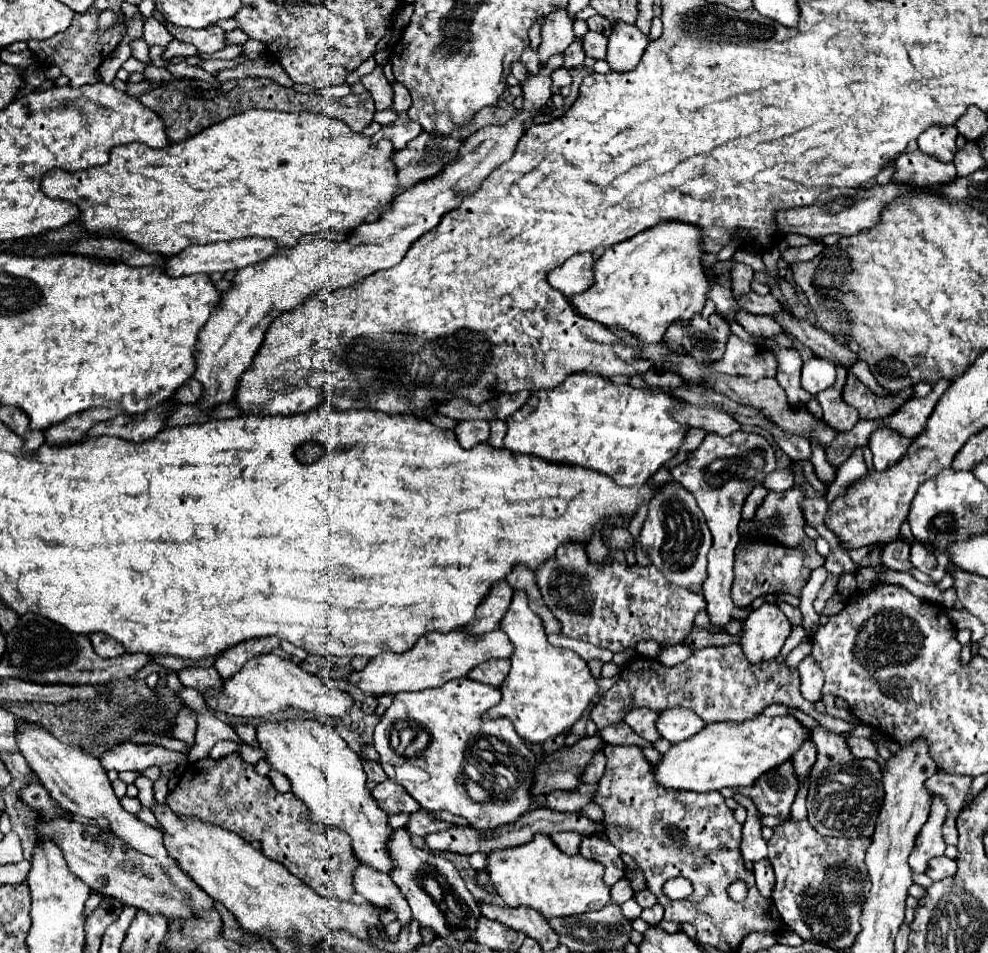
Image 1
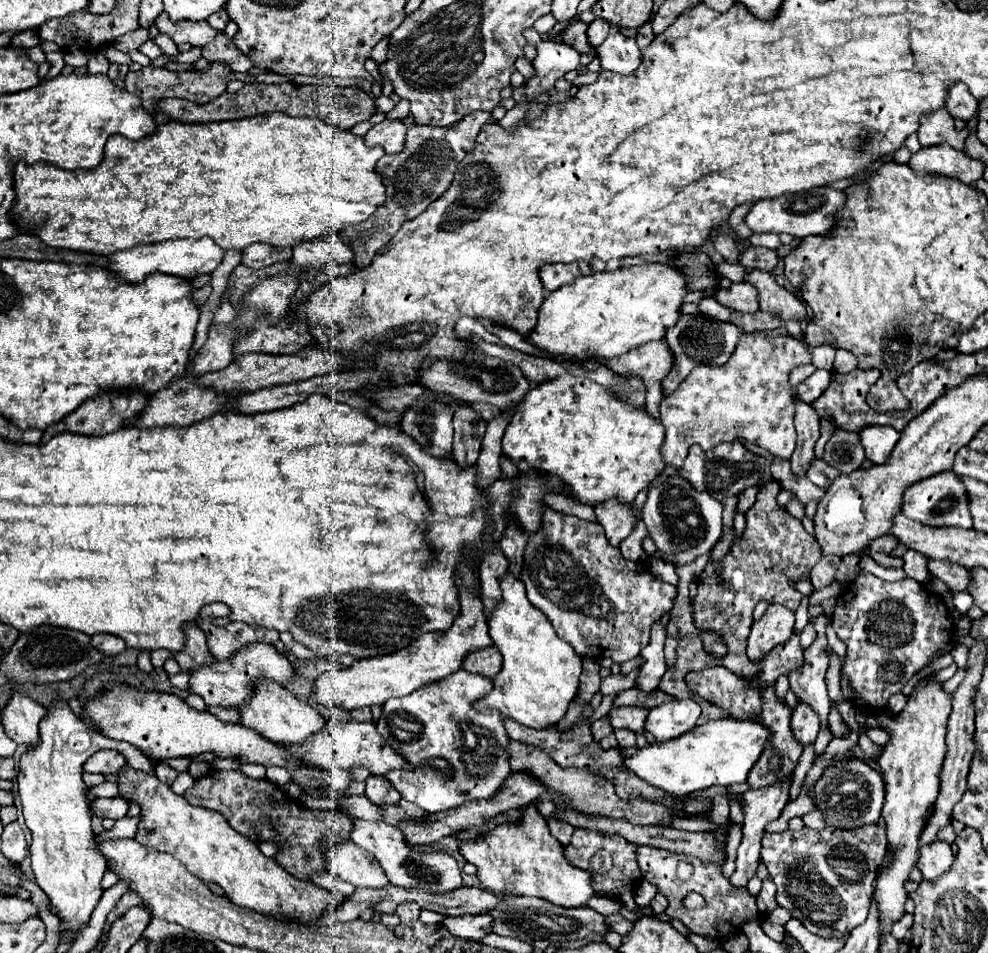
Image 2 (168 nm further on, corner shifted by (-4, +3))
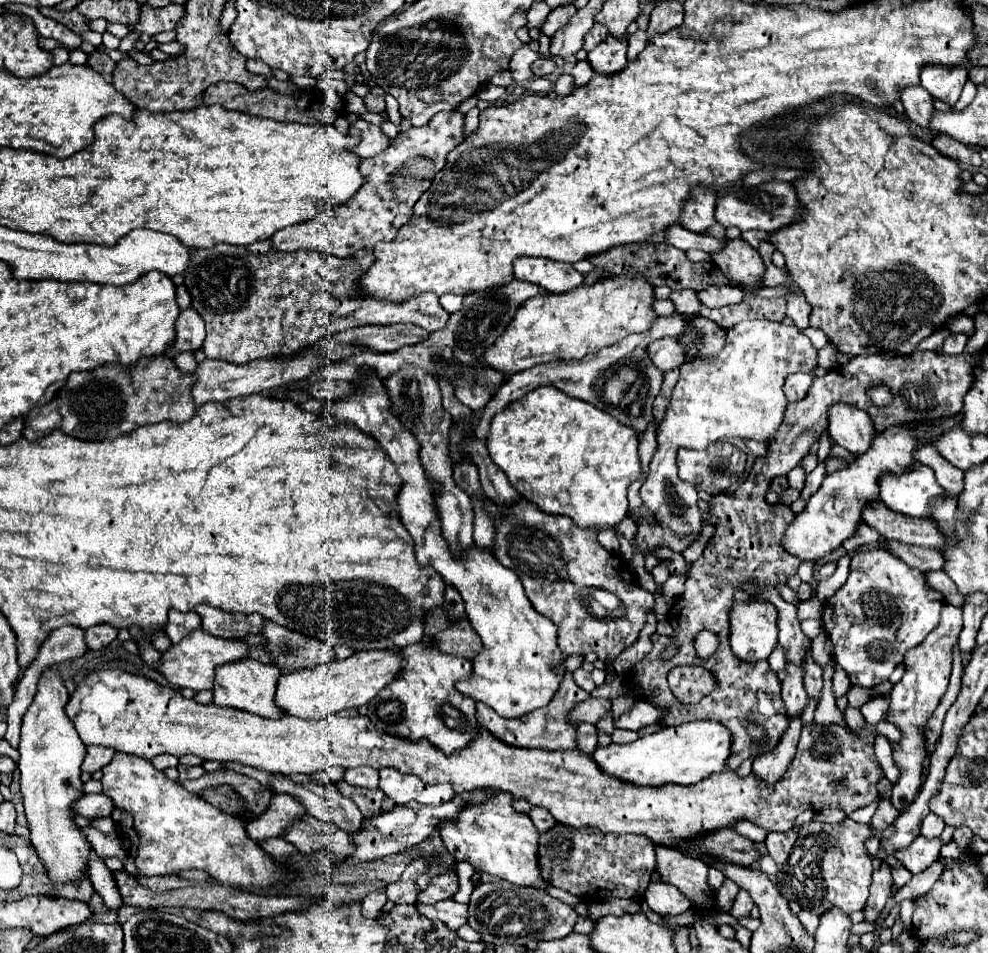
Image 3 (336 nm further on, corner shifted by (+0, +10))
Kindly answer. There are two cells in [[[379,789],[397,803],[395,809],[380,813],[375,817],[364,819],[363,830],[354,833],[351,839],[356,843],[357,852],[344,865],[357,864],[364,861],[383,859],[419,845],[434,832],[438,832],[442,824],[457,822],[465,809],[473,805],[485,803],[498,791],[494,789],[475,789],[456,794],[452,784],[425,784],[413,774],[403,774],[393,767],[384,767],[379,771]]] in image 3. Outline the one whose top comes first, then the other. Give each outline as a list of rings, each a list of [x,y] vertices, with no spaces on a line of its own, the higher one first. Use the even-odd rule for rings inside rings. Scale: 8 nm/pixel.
[[[384,767],[379,771],[379,775],[379,789],[397,805],[417,802],[439,806],[456,796],[456,789],[452,784],[425,784],[416,775],[403,774],[393,767]]]
[[[490,788],[463,791],[456,794],[451,801],[442,803],[439,806],[409,802],[404,805],[396,805],[395,809],[386,811],[386,813],[380,813],[369,819],[366,818],[363,821],[362,832],[354,833],[354,836],[351,836],[351,839],[356,843],[357,852],[350,857],[350,860],[345,861],[344,865],[383,859],[383,857],[400,853],[414,845],[419,845],[434,832],[438,832],[442,824],[446,824],[447,821],[457,822],[462,813],[465,812],[465,809],[485,803],[488,798],[493,797],[497,792],[497,790]]]

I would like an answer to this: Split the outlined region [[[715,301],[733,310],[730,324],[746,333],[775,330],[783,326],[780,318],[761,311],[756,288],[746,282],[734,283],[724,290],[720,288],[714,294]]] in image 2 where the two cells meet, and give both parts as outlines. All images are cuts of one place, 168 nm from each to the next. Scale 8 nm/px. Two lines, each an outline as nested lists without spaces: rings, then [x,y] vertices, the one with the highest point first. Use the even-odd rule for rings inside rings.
[[[746,282],[731,284],[727,290],[720,288],[714,297],[716,302],[733,311],[753,313],[760,310],[756,288]]]
[[[758,310],[758,312],[753,313],[742,313],[733,311],[730,319],[728,320],[730,324],[737,326],[739,330],[746,333],[761,332],[763,330],[775,330],[783,326],[783,322],[780,318],[773,316],[772,314],[765,313]]]

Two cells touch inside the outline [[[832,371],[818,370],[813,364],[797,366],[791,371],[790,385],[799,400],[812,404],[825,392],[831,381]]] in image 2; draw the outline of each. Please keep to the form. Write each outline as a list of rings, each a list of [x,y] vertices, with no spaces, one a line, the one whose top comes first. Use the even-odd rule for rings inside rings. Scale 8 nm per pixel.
[[[811,363],[803,366],[797,366],[797,368],[794,368],[794,370],[791,371],[790,374],[790,385],[792,390],[795,392],[797,385],[803,382],[803,380],[806,380],[808,376],[813,375],[813,373],[817,370],[818,369]]]
[[[819,369],[797,385],[795,394],[798,396],[799,400],[807,404],[812,404],[825,392],[831,381],[831,376],[832,371]]]

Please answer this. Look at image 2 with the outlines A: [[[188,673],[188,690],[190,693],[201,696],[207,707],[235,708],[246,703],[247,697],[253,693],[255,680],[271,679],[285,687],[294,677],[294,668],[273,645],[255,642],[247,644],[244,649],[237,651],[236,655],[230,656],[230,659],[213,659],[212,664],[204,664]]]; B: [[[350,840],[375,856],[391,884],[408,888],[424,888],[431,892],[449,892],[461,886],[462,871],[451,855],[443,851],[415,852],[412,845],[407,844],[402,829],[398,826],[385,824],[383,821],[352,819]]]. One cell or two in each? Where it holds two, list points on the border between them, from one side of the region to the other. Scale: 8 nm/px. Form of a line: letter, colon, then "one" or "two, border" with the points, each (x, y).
A: one
B: one

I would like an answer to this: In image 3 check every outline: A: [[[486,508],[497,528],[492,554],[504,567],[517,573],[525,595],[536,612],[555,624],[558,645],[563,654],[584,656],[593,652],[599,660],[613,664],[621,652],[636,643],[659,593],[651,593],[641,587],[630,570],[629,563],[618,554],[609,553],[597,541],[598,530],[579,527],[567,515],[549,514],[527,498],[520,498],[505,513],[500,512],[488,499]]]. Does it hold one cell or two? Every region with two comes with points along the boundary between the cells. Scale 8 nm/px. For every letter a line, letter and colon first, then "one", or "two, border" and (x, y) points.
A: one

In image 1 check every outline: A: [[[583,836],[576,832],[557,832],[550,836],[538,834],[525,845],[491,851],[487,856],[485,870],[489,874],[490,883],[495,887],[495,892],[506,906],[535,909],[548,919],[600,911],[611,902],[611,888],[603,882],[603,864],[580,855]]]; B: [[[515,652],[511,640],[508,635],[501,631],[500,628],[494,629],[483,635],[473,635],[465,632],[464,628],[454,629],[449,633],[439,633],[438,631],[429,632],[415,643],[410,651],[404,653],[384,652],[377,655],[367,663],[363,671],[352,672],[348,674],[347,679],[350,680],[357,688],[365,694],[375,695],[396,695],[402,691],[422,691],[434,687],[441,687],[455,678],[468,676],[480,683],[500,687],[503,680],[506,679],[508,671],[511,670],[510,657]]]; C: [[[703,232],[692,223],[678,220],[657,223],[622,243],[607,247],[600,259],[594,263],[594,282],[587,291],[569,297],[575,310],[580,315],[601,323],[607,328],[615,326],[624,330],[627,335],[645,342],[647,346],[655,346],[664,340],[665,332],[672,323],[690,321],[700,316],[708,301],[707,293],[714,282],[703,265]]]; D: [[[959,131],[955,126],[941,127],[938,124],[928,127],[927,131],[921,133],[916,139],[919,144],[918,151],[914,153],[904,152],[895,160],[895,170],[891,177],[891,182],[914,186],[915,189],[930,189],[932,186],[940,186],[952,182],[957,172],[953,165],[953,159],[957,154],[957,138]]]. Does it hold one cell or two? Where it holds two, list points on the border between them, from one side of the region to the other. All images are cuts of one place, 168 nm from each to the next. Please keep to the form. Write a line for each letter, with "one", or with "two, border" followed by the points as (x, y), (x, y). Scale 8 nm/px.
A: two, border (550, 836), (554, 844), (566, 854), (579, 854)
B: two, border (509, 659), (490, 658), (477, 664), (468, 675)
C: one
D: two, border (919, 150), (942, 162), (951, 162)

